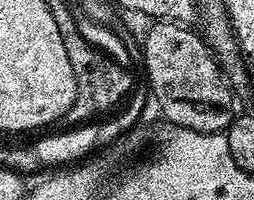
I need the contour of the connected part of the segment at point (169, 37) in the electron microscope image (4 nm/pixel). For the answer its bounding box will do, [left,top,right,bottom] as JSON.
[145,21,235,135]

